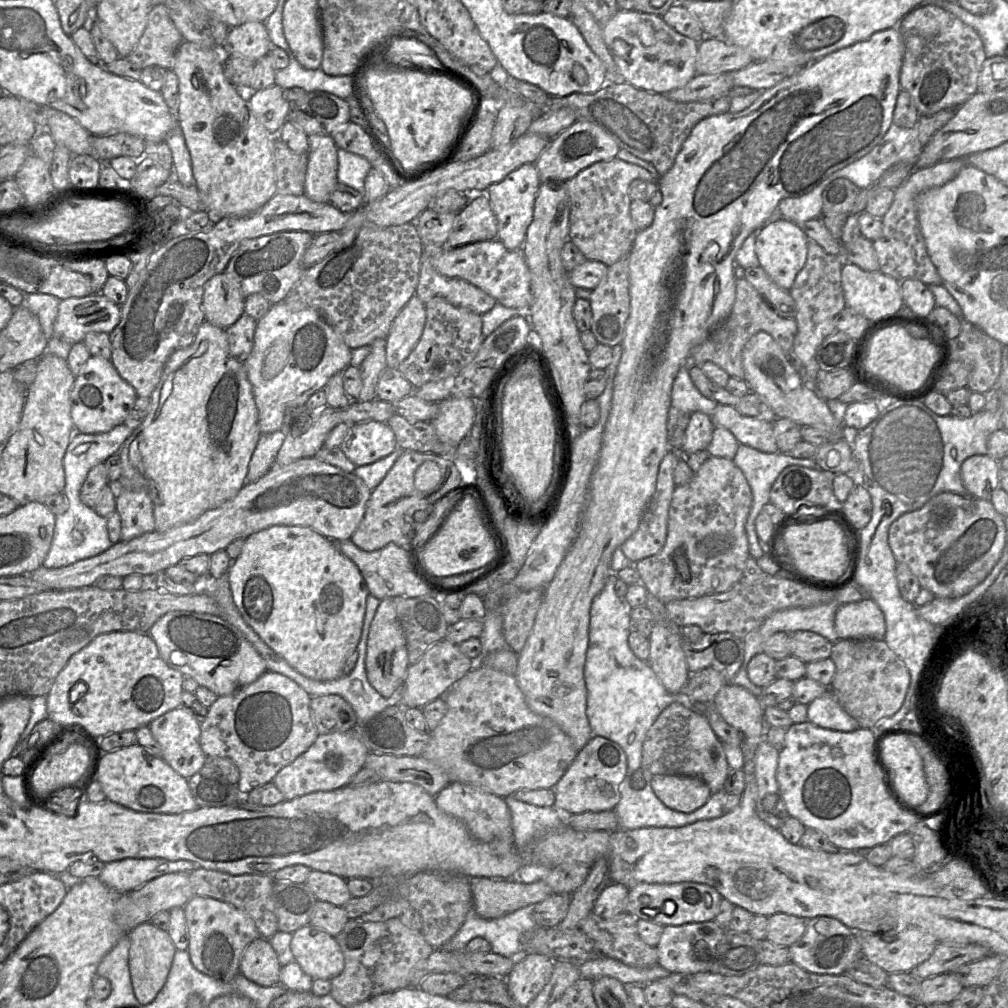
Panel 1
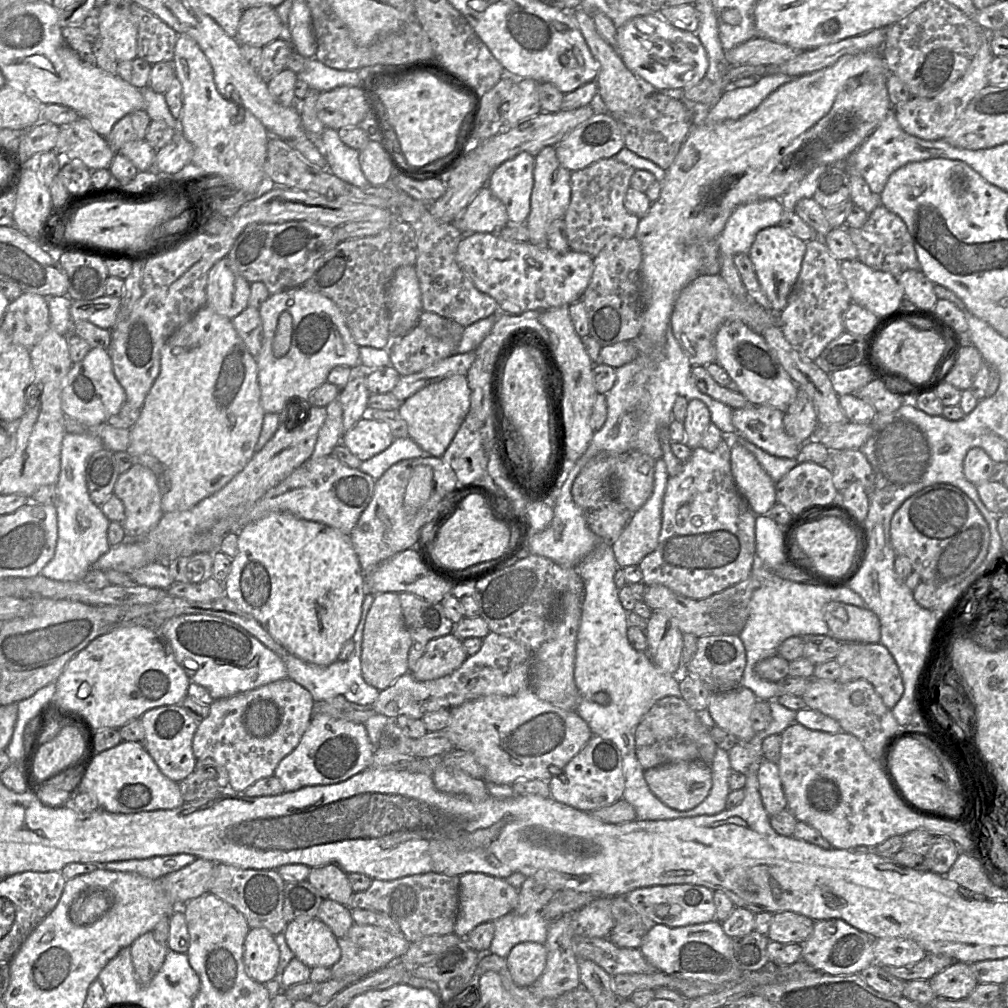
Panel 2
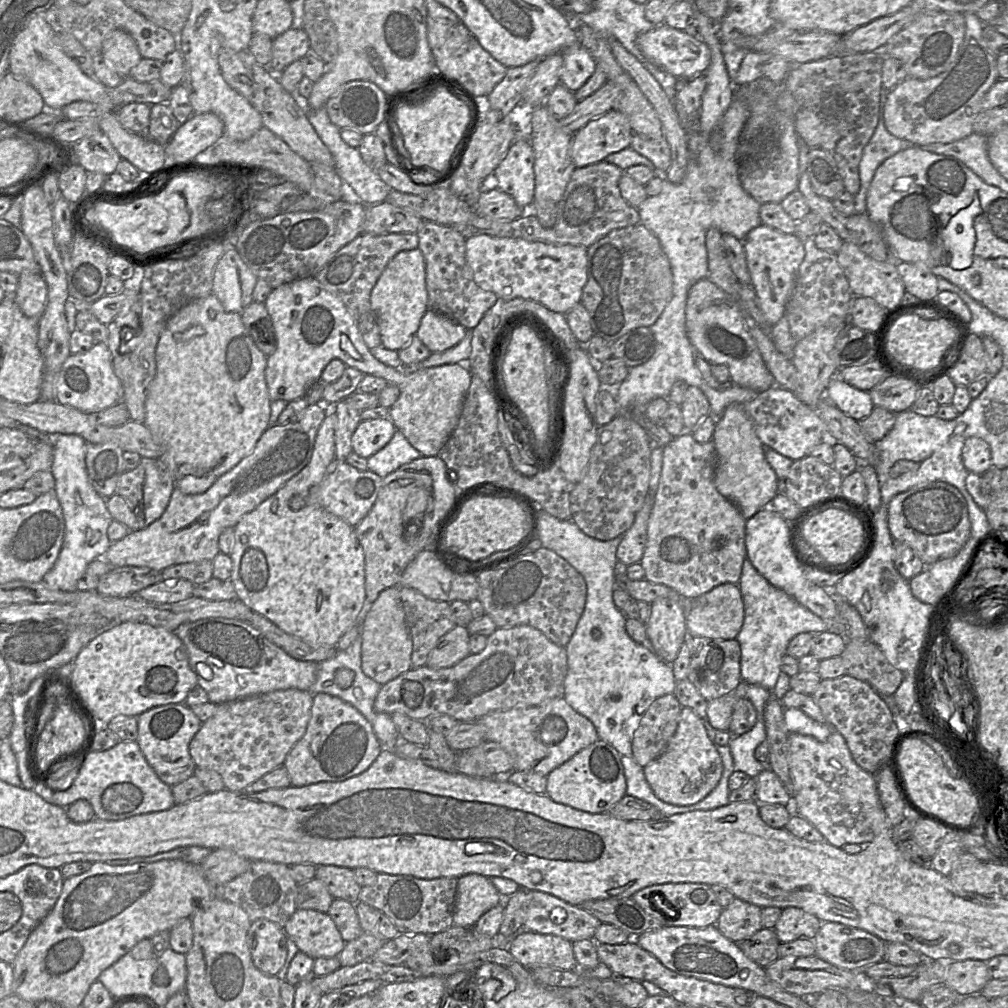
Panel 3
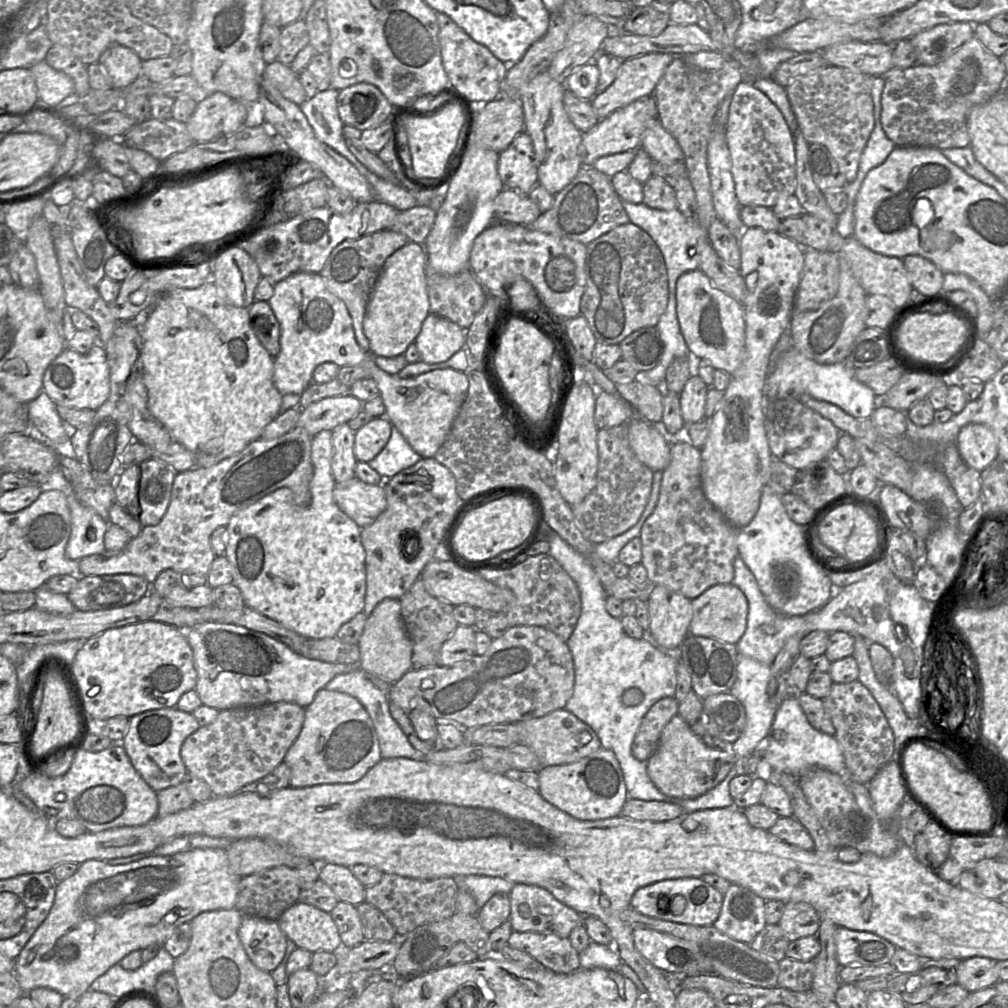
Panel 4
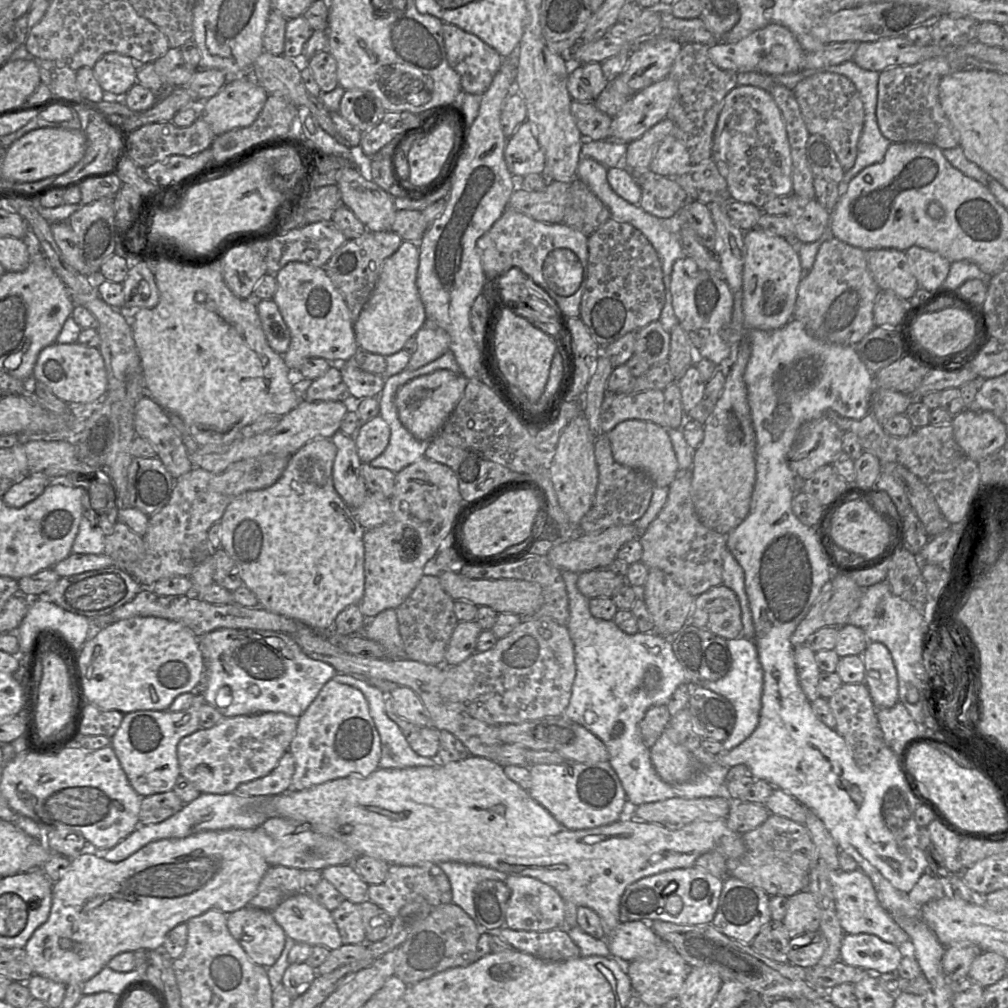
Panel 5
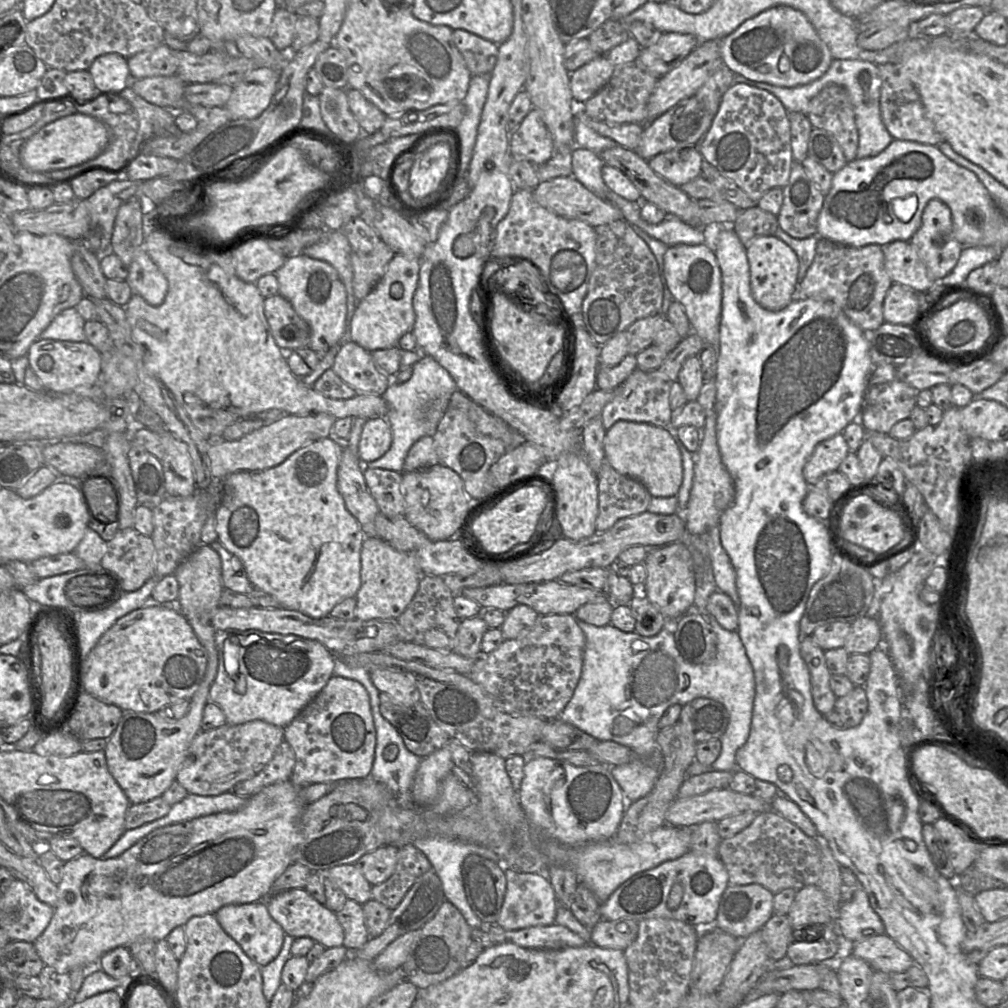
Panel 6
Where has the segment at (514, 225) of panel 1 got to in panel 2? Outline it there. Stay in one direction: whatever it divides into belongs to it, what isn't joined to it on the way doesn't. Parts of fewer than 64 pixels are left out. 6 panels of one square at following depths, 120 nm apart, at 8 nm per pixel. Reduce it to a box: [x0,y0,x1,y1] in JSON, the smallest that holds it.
[484,152,534,224]

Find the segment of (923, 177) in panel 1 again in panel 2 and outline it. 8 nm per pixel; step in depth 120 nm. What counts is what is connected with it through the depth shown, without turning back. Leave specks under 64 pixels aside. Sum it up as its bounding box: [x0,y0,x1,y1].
[848,205,920,277]

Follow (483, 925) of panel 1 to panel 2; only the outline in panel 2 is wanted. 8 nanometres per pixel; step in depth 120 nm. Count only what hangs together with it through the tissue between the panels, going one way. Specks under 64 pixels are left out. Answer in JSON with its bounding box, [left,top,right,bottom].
[489,911,548,958]

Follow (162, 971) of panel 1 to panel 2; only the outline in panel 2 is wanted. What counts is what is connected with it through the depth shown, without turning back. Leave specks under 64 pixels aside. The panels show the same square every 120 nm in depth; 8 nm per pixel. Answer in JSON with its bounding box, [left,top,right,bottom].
[130,932,169,987]

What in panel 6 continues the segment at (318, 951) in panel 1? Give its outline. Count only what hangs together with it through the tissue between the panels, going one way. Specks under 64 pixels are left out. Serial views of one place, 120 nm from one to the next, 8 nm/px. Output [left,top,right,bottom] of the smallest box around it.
[261,889,344,948]

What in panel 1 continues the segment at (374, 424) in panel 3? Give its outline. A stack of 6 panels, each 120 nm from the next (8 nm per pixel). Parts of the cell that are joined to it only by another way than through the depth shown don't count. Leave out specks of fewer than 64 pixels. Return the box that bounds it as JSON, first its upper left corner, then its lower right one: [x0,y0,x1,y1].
[339,421,398,466]

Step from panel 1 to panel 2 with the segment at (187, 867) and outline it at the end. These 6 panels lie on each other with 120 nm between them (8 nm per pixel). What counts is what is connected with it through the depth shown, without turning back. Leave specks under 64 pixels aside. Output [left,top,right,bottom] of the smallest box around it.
[96,853,196,880]

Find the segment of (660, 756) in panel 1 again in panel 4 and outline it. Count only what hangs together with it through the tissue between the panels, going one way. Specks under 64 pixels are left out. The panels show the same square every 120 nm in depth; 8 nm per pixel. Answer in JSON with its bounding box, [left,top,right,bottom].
[632,697,679,762]

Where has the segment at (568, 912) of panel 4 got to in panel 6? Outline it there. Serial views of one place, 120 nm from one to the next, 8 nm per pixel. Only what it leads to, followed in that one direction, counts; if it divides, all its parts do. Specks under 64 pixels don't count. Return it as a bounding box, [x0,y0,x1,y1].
[496,869,559,931]

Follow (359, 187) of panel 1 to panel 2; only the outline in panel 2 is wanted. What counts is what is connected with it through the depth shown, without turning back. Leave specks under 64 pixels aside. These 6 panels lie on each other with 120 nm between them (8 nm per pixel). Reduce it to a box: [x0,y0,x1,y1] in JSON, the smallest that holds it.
[321,128,369,187]

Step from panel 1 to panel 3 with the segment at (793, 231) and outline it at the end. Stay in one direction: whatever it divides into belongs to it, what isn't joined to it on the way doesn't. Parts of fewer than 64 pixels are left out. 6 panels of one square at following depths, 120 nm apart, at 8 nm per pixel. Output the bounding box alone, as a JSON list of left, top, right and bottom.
[743,224,805,327]

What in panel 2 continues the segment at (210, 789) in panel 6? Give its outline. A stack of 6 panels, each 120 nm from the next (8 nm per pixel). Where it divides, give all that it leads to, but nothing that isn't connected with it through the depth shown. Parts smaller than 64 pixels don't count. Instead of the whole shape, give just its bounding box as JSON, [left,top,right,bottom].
[192,677,314,793]

